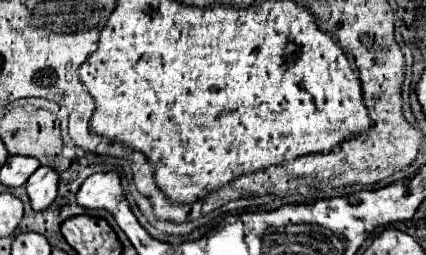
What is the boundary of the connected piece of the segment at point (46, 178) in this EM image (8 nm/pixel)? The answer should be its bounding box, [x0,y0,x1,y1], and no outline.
[26,165,58,211]

